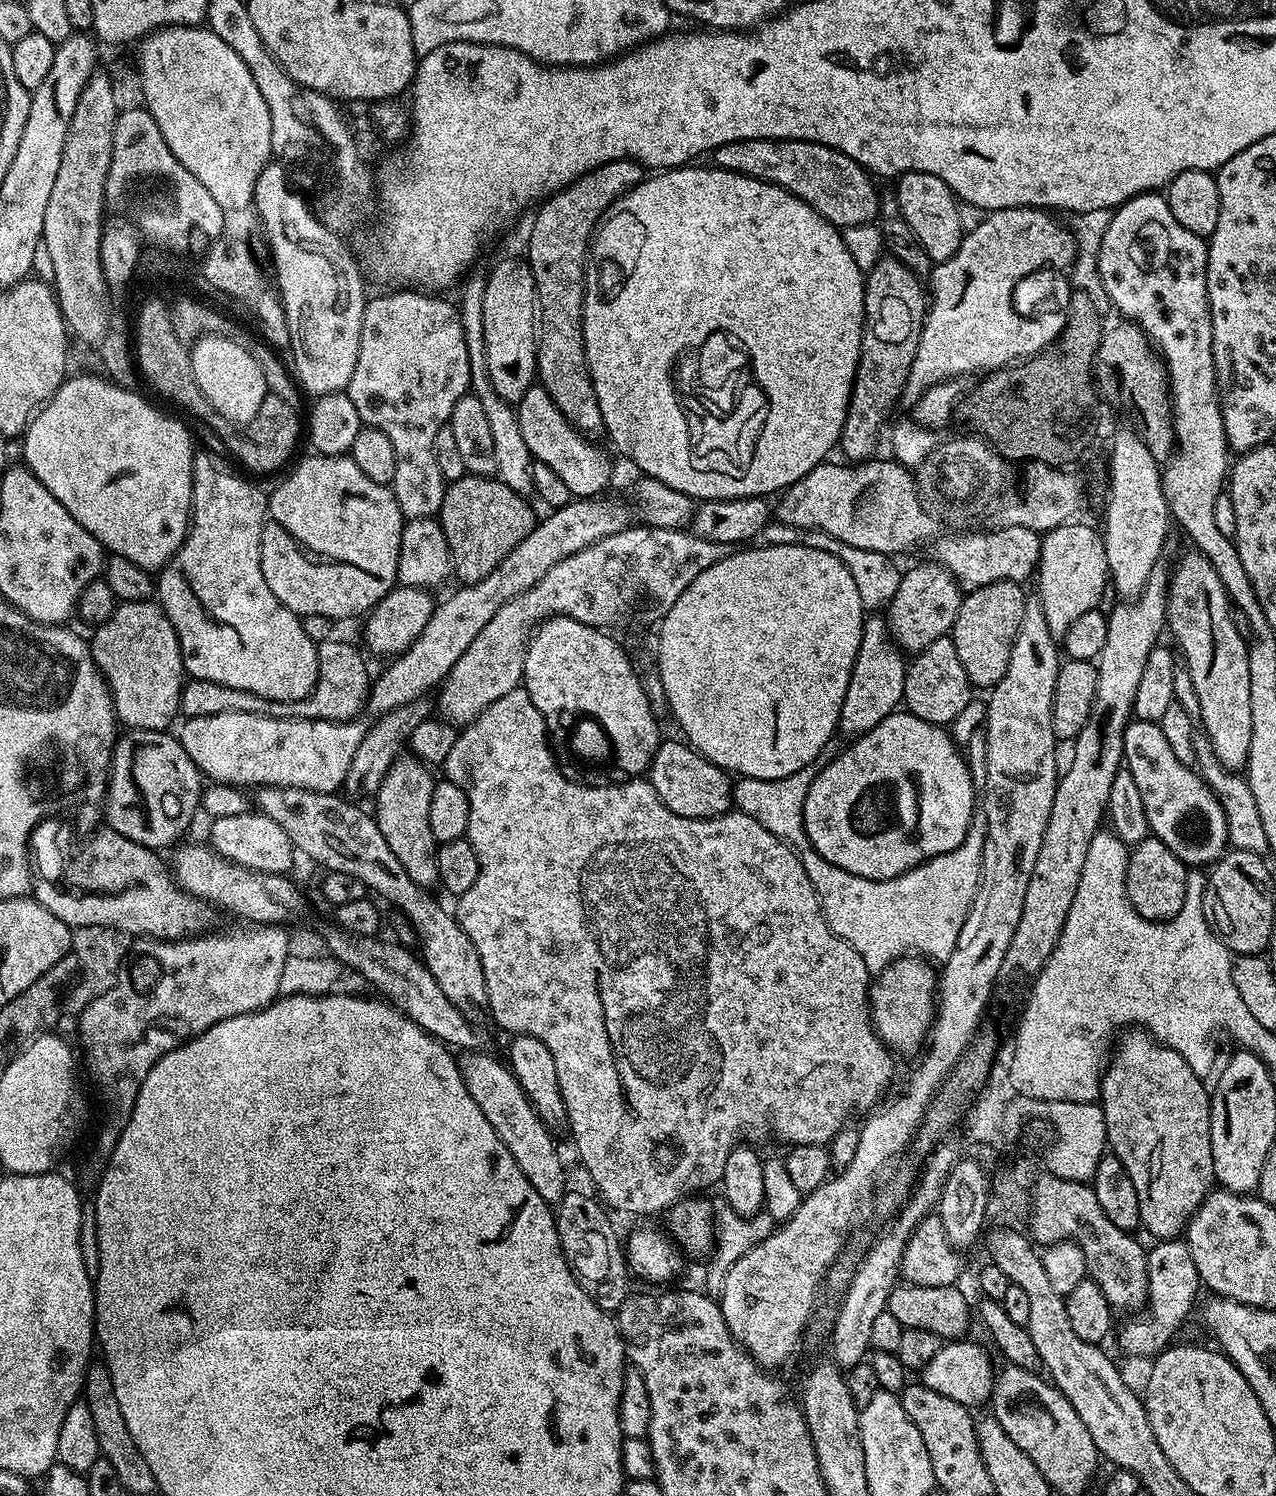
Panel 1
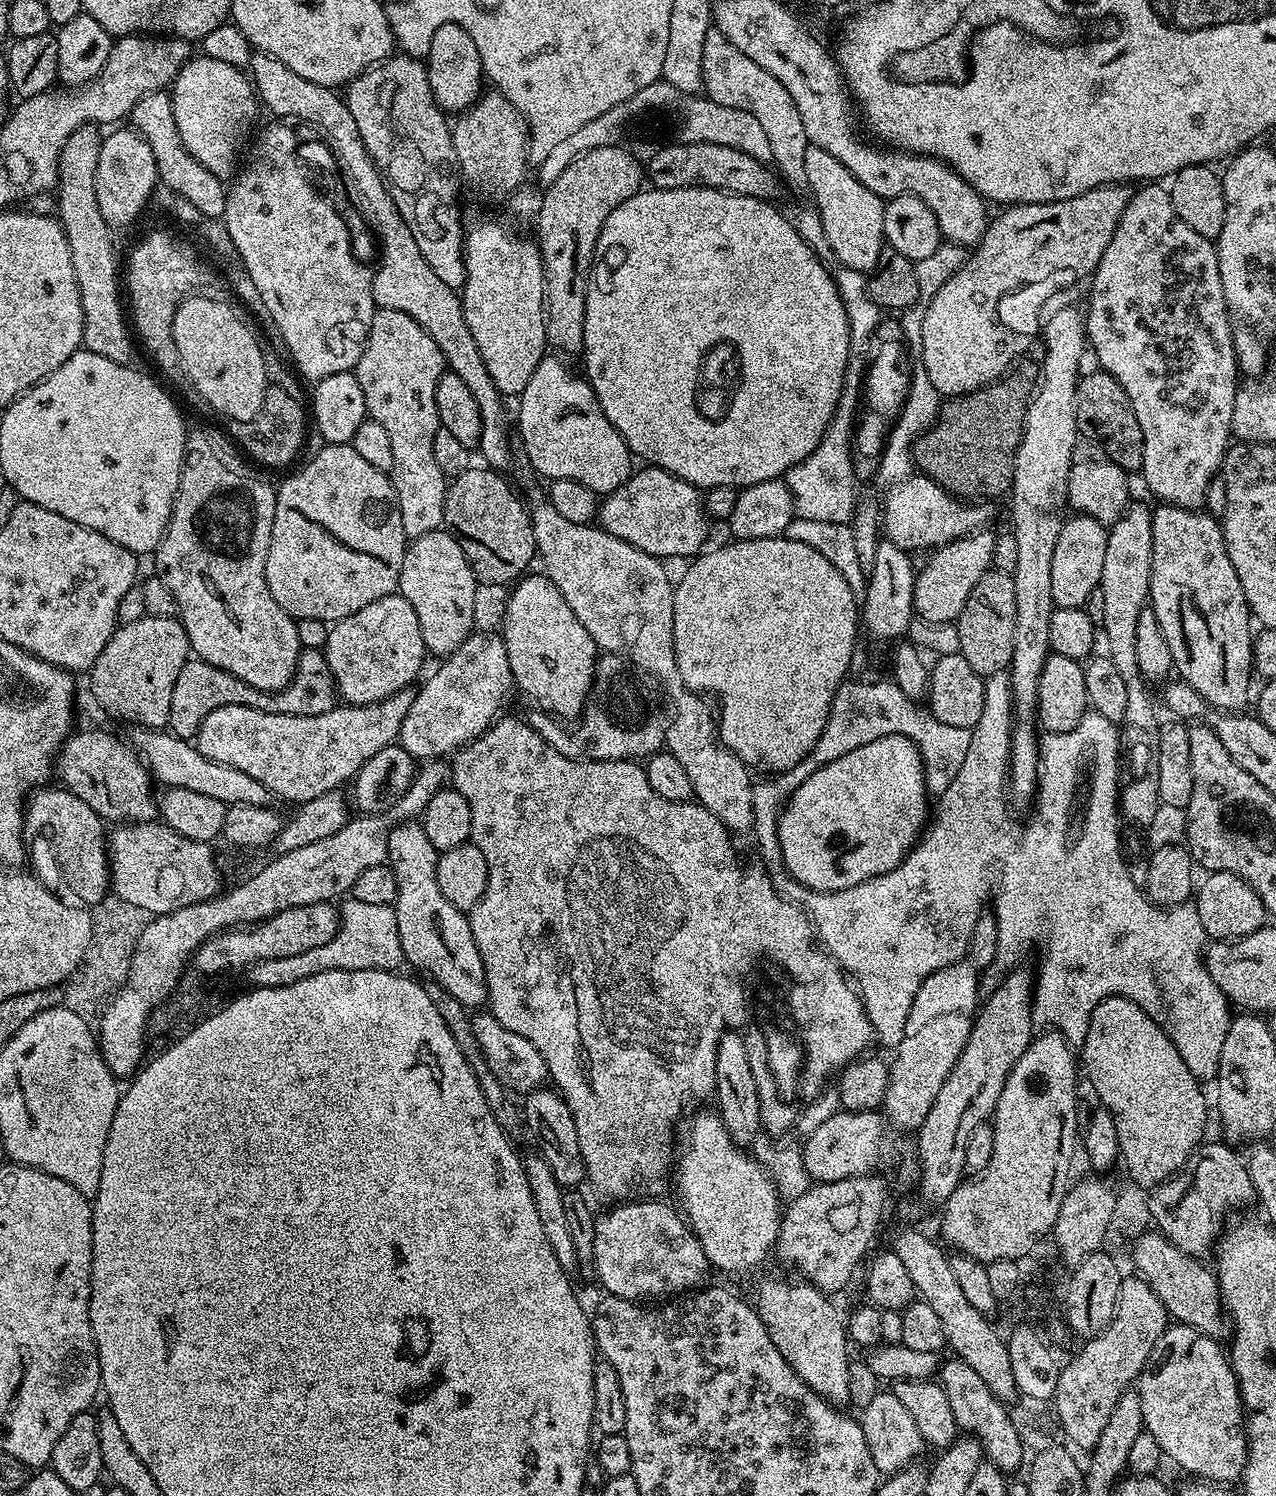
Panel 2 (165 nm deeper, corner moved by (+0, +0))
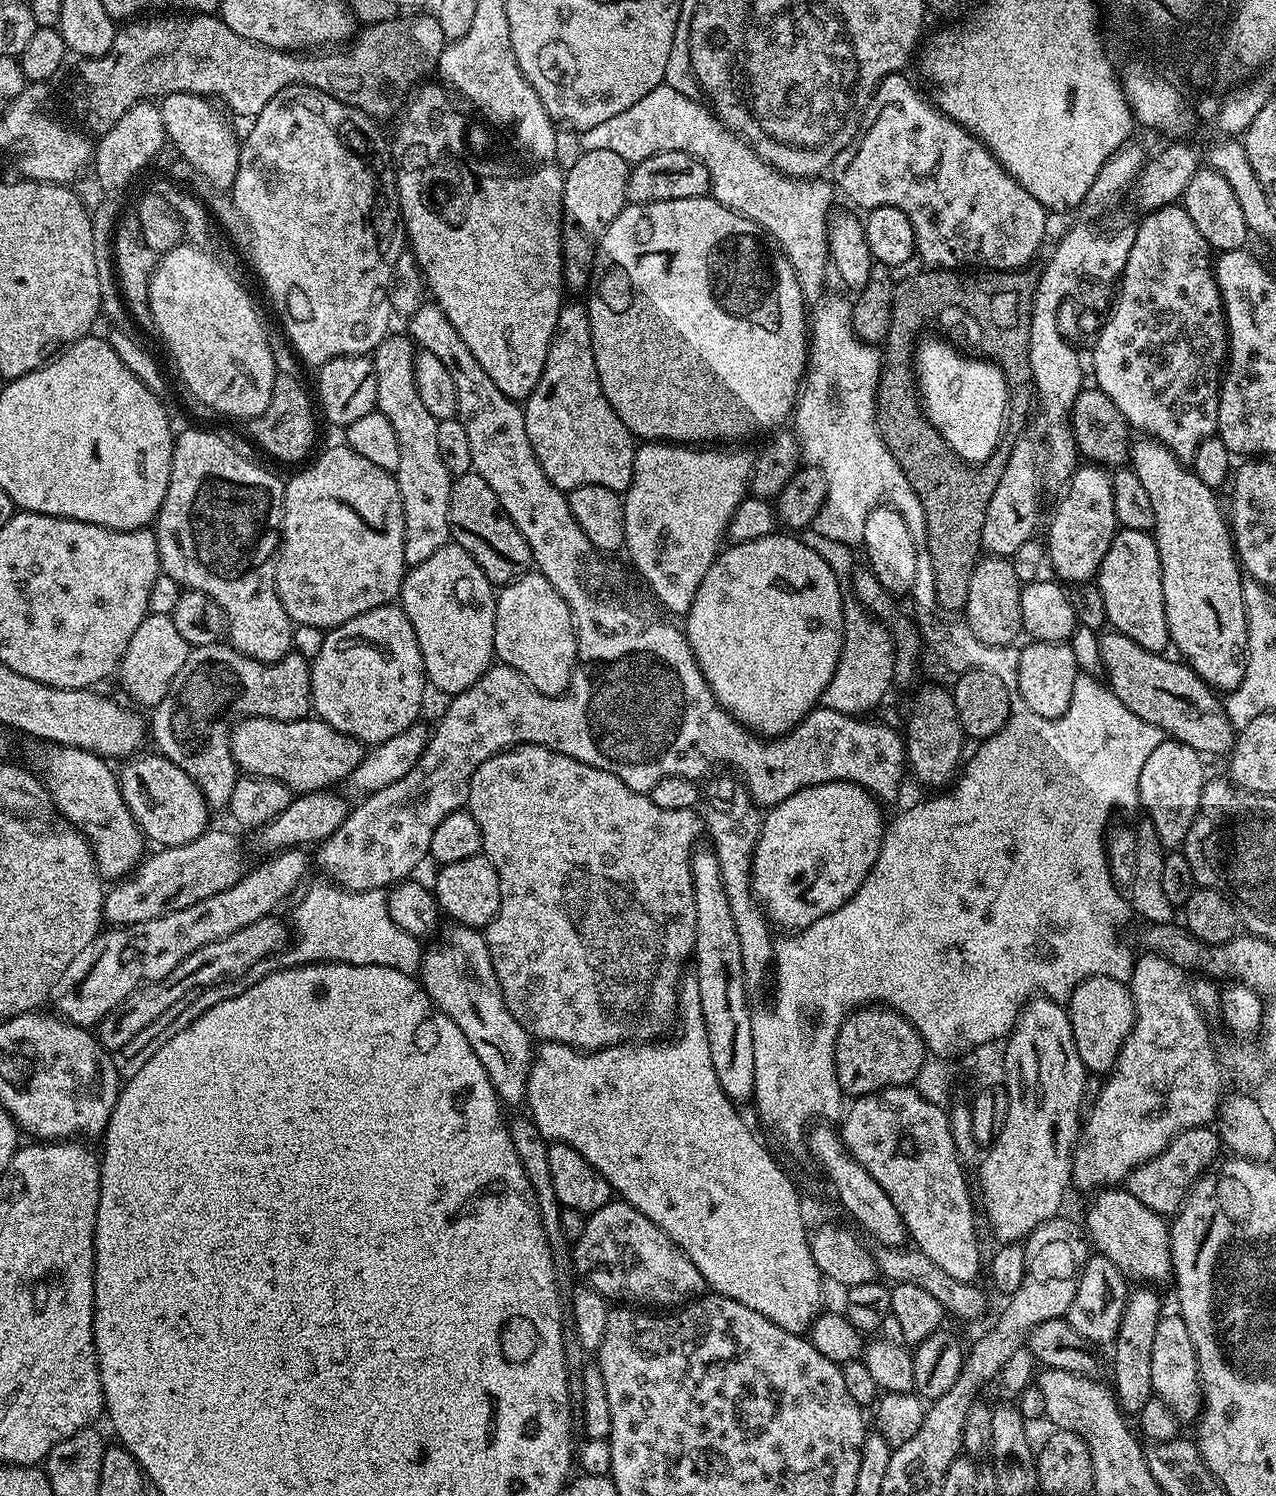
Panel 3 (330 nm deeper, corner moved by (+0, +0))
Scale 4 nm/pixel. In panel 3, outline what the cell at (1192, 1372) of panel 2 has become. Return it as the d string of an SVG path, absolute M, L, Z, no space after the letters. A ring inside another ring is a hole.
M1178 1314L1165 1315L1154 1330L1154 1354L1150 1358L1150 1382L1155 1399L1172 1412L1177 1421L1195 1421L1202 1411L1200 1371L1186 1322Z

